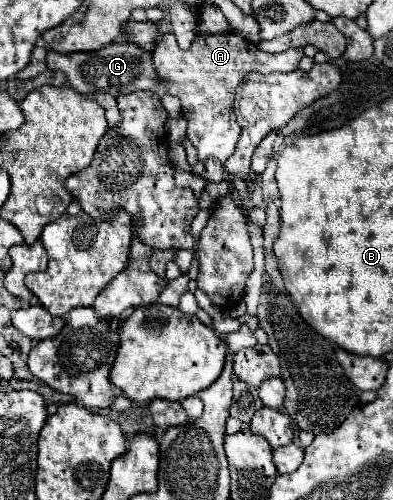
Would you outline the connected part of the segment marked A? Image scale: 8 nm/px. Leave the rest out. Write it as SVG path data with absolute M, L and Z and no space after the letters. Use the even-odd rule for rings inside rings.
M164 30L160 32L160 40L156 42L152 56L156 72L172 82L170 94L180 98L182 102L182 116L188 120L186 138L198 150L198 160L206 160L212 156L220 162L226 162L230 152L234 152L242 130L234 114L234 96L242 78L252 70L268 74L292 72L304 58L304 50L284 50L278 54L270 54L248 42L242 34L230 32L218 36L202 34L192 42L188 50L182 50L176 42L176 36Z

